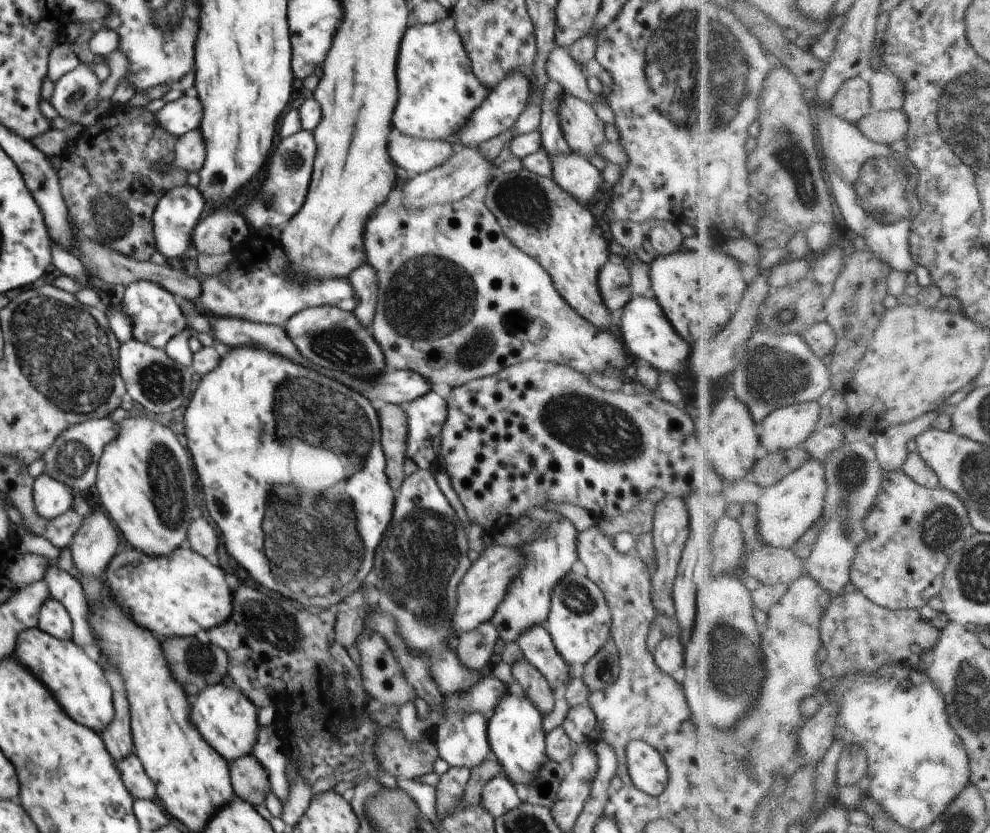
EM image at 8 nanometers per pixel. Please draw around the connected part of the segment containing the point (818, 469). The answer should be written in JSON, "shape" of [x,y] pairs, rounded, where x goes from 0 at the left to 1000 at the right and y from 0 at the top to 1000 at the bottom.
{"shape":[[[824,550],[772,588],[766,606],[773,653],[802,659],[826,624],[831,622],[837,588],[834,556]]]}

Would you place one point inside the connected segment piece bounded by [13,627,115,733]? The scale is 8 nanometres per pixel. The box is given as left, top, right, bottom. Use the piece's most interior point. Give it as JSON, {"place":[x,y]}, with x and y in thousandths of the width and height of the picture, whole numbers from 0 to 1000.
{"place":[78,819]}

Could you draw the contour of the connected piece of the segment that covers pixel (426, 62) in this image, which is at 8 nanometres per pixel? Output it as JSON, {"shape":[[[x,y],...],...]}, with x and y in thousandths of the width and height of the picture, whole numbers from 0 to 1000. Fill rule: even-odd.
{"shape":[[[457,17],[434,29],[420,28],[410,35],[400,89],[402,125],[396,146],[407,162],[416,166],[455,170],[496,110],[478,88]]]}

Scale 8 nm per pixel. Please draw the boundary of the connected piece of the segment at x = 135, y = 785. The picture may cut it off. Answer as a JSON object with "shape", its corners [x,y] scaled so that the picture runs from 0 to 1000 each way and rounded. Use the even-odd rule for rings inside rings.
{"shape":[[[137,905],[126,910],[119,920],[125,944],[135,959],[157,960],[159,946],[157,939],[147,929],[144,917]]]}

